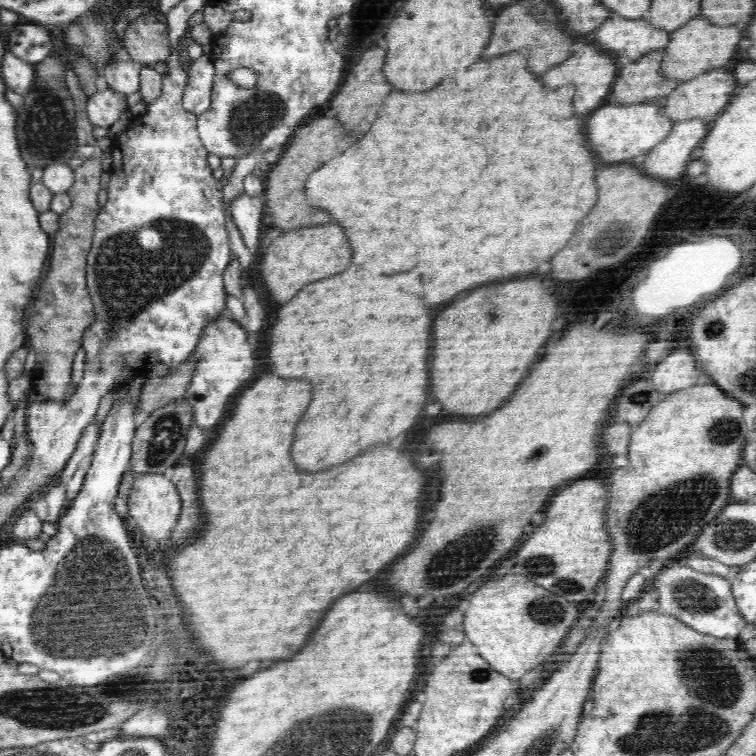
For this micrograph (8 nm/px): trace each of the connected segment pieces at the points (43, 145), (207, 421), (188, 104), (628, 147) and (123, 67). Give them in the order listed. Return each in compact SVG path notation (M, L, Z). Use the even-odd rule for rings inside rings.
M46 57L34 64L36 78L26 96L18 116L18 140L24 162L32 168L44 169L54 163L67 163L77 152L74 101L65 81L66 68L55 57Z
M228 312L218 322L212 322L206 328L200 343L193 350L192 355L196 366L194 366L190 386L182 397L192 405L194 421L206 435L218 426L216 422L222 420L226 406L234 402L234 398L242 392L242 388L248 386L248 380L254 374L253 349L245 327L234 321Z
M202 55L188 63L188 80L183 90L183 105L188 112L196 116L206 112L211 105L212 78L214 65L211 57Z
M656 99L653 101L636 102L634 104L604 104L588 120L588 140L592 140L592 148L596 148L596 154L600 160L619 163L621 160L630 160L640 154L648 153L658 143L661 143L670 134L675 122L665 113L665 100Z
M116 59L115 63L100 68L99 74L106 78L110 89L122 94L138 92L140 88L139 74L143 64L134 60Z

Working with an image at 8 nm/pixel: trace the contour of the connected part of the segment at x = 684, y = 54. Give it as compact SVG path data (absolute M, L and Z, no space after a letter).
M697 15L671 33L669 43L665 46L666 54L662 58L660 75L664 79L678 79L678 82L684 82L709 69L720 68L720 65L730 60L730 56L736 54L742 36L745 34L742 34L738 26L716 25L707 17Z

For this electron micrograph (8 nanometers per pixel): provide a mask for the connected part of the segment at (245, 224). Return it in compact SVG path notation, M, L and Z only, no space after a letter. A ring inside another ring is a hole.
M248 193L238 196L231 205L231 216L238 230L242 234L246 246L256 253L260 240L260 216L262 206L265 206L264 197L250 196Z

